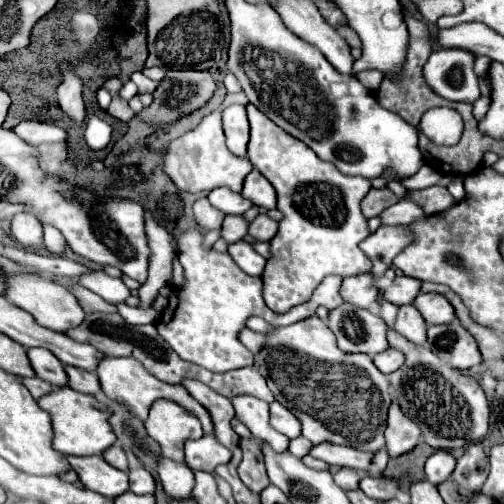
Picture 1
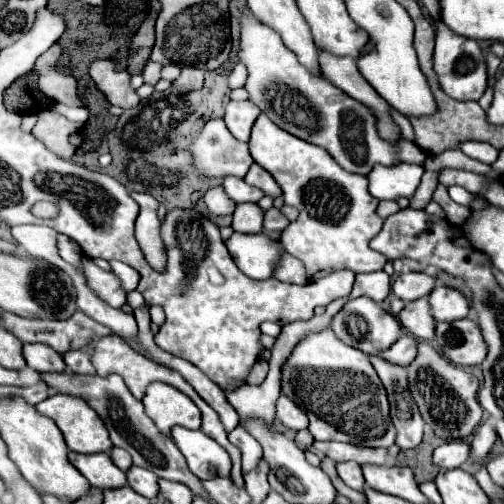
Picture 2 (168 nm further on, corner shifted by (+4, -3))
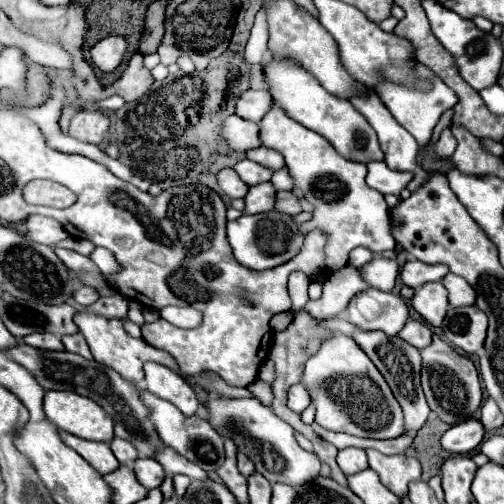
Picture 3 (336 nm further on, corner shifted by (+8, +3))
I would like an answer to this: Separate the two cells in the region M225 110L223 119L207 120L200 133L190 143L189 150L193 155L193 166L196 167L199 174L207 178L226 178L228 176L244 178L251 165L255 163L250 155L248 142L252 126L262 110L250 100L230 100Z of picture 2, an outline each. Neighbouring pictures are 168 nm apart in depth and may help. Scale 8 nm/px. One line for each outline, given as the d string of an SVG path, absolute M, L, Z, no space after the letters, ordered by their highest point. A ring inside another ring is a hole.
M230 100L225 110L223 120L230 133L240 142L249 142L252 126L262 113L260 107L250 100Z
M223 119L207 120L200 133L190 143L189 150L193 155L193 166L196 167L199 174L207 178L226 178L228 176L244 178L251 165L255 163L250 155L248 142L240 142L236 139L226 127Z

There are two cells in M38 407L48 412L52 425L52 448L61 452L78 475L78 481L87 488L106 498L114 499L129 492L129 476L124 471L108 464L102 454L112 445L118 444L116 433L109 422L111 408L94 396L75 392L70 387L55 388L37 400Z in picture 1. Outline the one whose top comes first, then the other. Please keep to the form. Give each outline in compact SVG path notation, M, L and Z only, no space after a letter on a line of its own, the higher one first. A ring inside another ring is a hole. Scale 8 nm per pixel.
M70 387L55 388L37 400L38 407L48 412L52 425L52 448L68 456L99 456L112 445L118 444L116 433L109 422L111 408L94 396L75 392Z
M68 456L67 462L78 475L78 481L87 488L106 498L114 499L129 492L129 476L124 471L104 461L99 456Z

